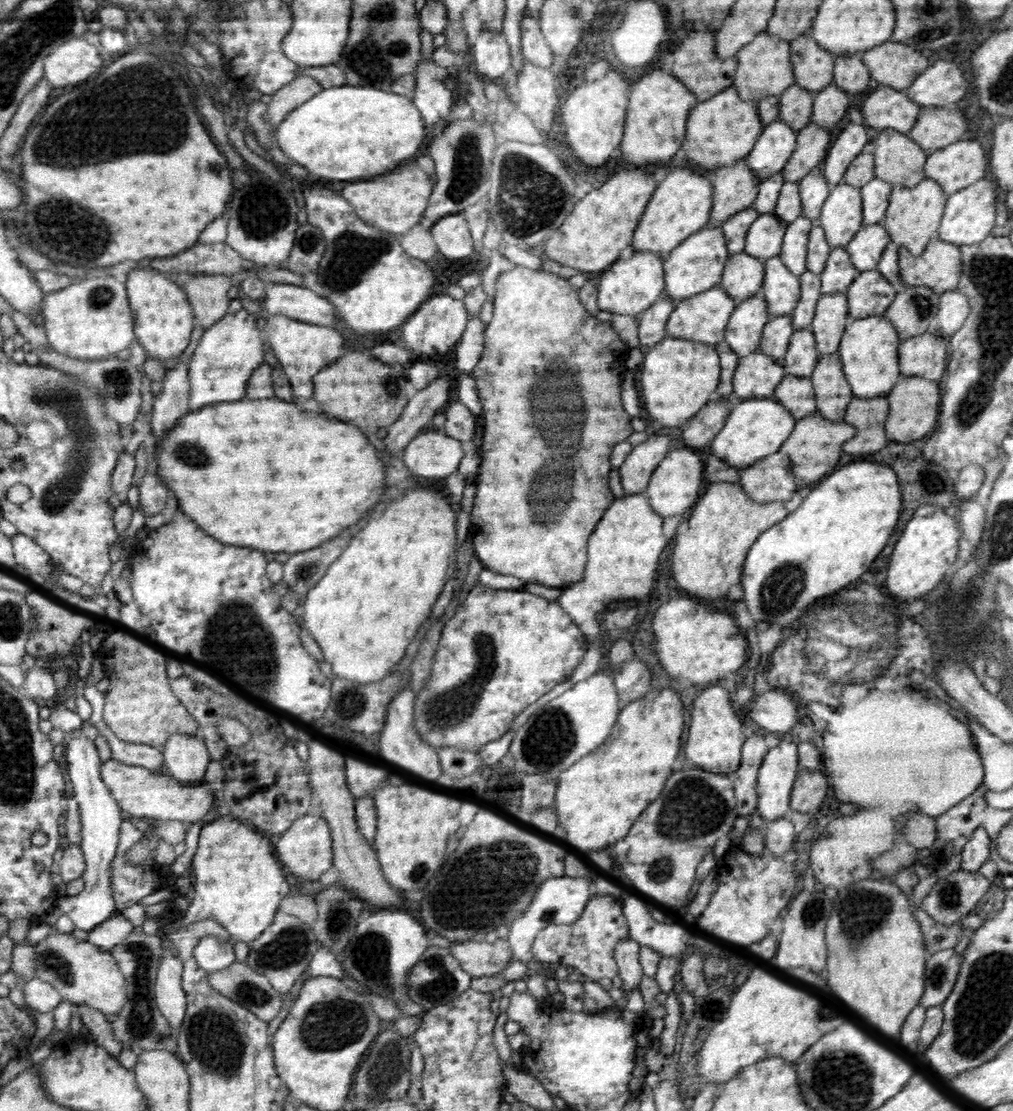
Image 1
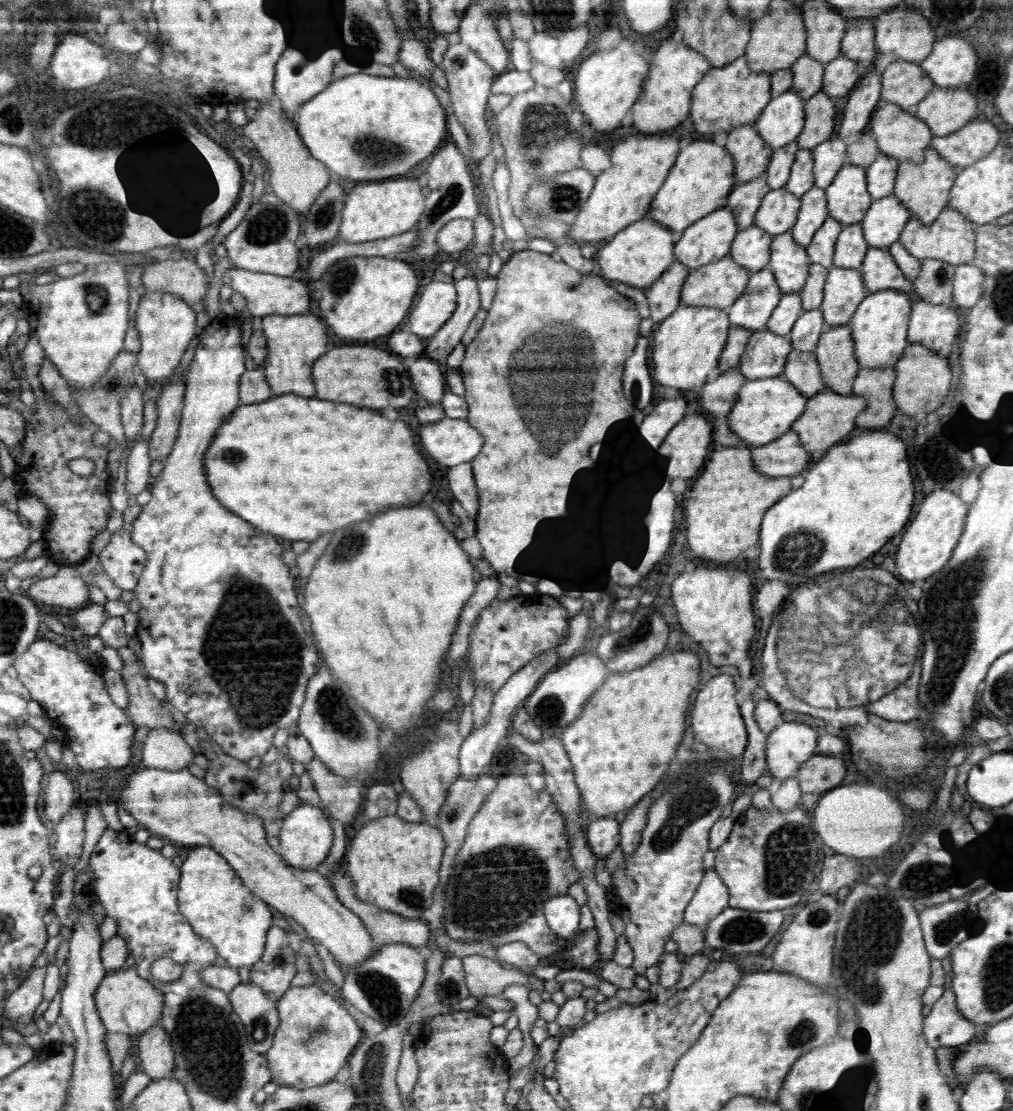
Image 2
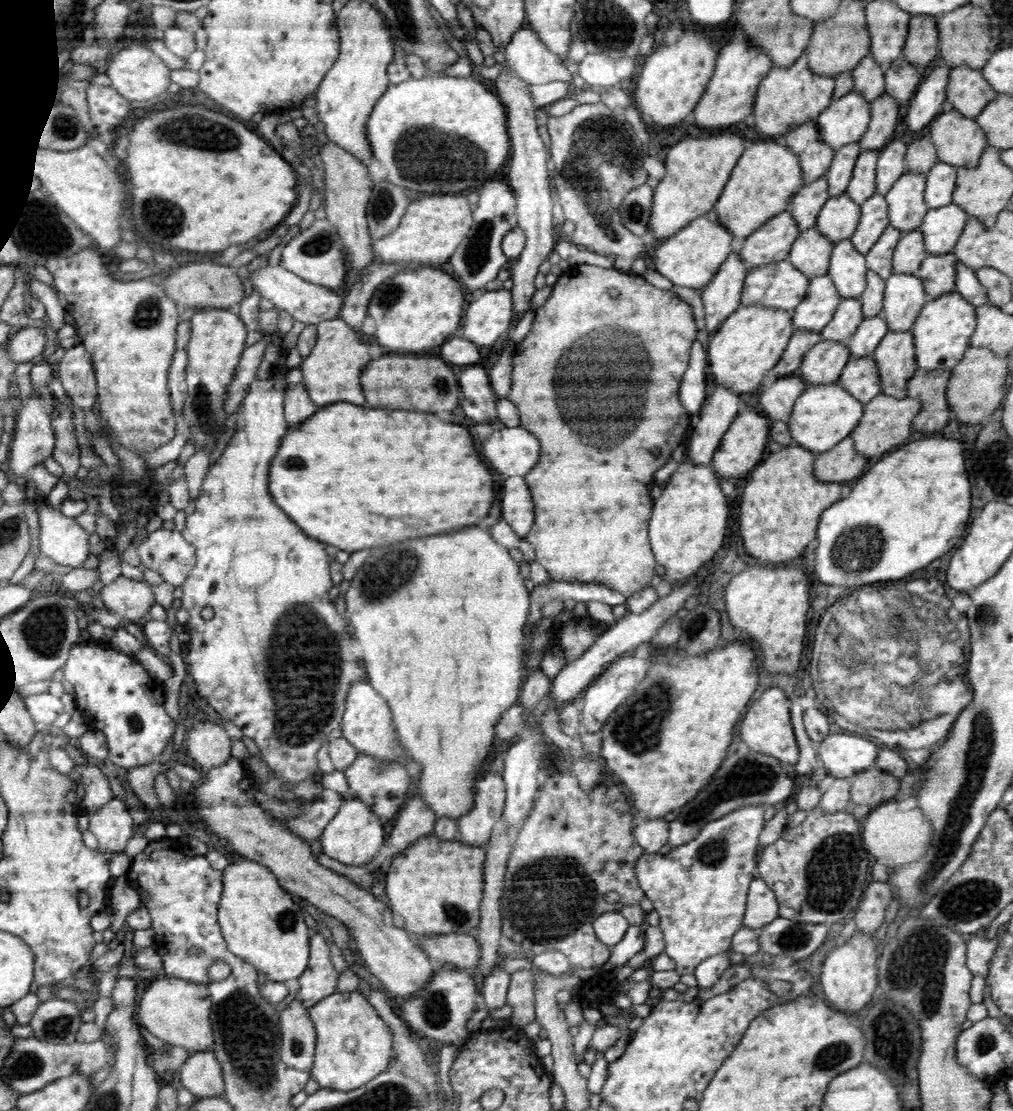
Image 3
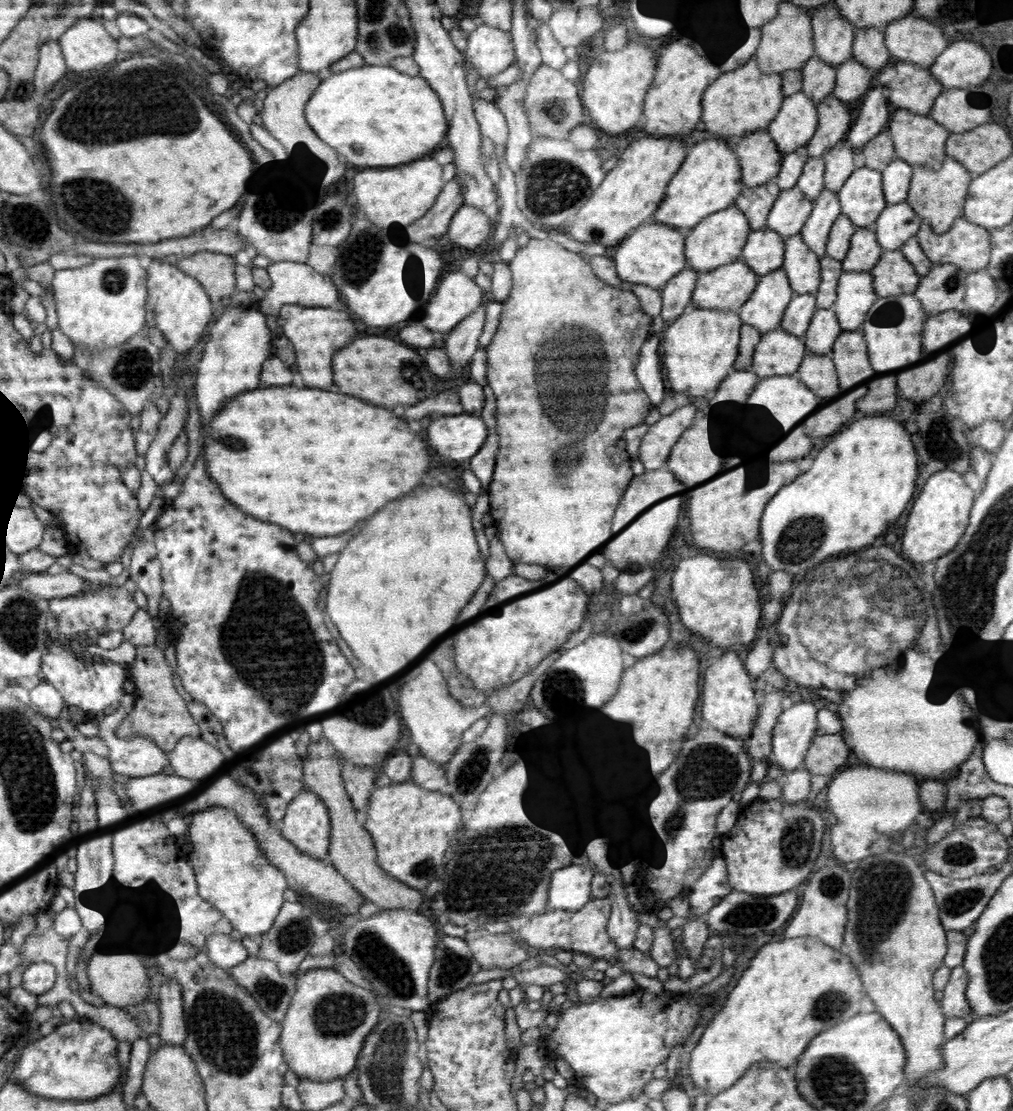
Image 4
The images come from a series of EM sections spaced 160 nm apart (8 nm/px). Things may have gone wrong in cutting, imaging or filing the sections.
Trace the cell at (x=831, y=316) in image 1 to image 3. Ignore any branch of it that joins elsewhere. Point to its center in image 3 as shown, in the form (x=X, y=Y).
(x=904, y=298)

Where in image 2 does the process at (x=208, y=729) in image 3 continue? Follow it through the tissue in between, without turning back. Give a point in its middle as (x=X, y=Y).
(x=165, y=749)

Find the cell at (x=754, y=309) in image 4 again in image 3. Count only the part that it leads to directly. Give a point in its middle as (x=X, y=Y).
(x=814, y=312)

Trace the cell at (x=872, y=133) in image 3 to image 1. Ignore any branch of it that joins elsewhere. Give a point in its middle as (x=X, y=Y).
(x=813, y=141)

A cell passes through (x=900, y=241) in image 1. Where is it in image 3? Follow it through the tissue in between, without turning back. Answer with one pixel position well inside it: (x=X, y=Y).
(x=983, y=192)

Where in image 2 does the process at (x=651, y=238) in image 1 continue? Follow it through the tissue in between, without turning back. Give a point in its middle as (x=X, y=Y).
(x=705, y=175)

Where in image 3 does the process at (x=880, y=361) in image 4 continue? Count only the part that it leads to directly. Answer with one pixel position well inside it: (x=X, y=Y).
(x=946, y=326)

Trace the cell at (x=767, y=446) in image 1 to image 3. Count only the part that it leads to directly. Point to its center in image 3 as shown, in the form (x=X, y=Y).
(x=824, y=415)

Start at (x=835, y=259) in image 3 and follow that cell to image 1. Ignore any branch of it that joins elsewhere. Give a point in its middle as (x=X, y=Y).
(x=783, y=290)

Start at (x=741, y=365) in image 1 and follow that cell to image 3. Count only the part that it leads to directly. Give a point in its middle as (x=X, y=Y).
(x=824, y=364)

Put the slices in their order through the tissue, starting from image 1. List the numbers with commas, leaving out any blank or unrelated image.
1, 4, 2, 3

